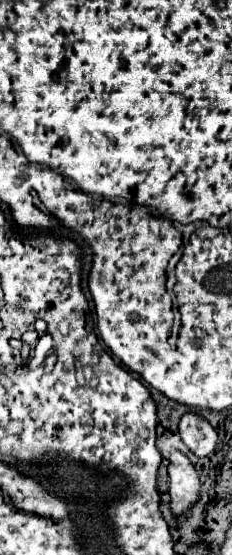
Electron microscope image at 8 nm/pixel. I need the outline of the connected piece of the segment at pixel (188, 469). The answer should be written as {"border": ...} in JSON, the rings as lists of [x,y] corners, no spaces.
{"border":[[[178,449],[170,453],[170,509],[176,517],[182,517],[190,511],[190,507],[198,501],[200,491],[200,473],[194,469],[194,465],[188,461],[186,455],[182,455]]]}

